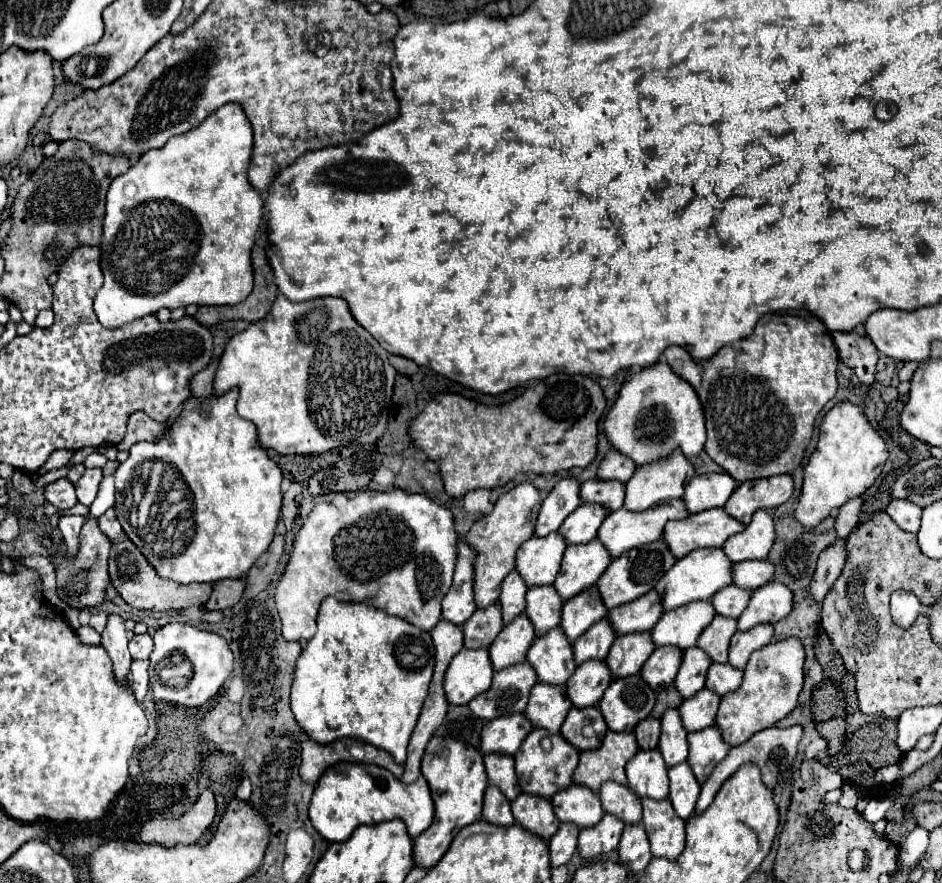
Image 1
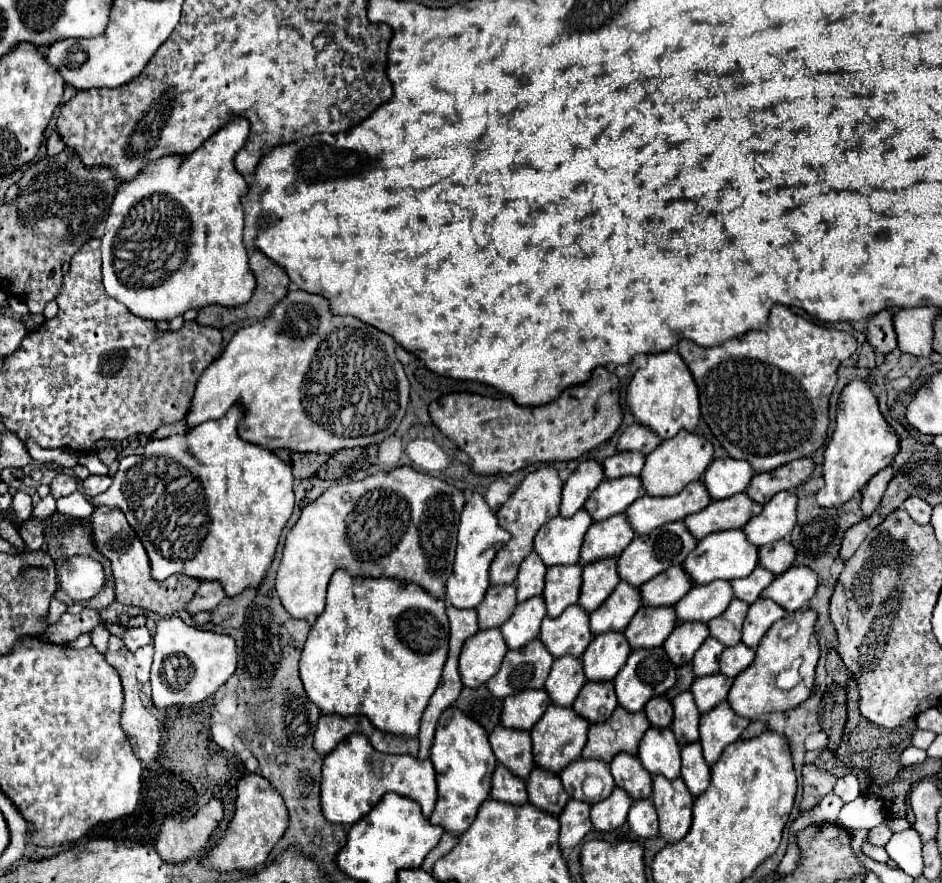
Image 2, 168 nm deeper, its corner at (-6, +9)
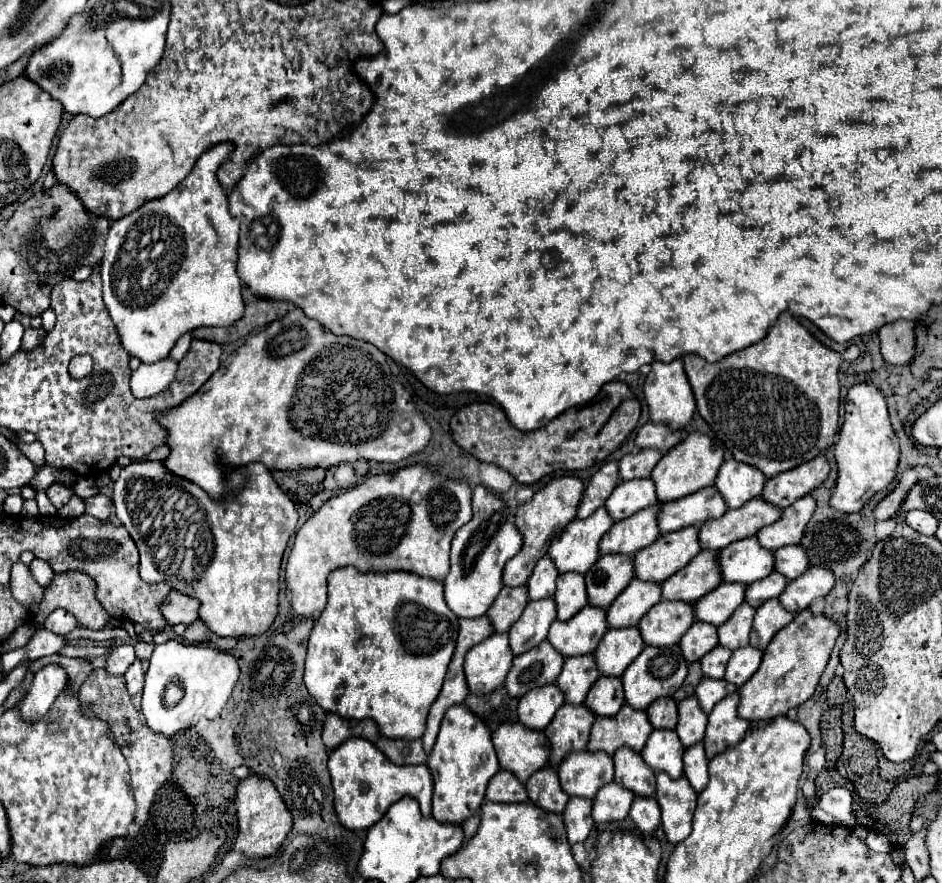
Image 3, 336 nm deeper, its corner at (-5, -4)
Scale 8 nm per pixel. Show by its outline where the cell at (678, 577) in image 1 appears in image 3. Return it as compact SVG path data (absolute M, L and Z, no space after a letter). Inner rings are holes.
M758 537L734 541L720 551L724 583L754 583L774 571L774 553L758 543Z

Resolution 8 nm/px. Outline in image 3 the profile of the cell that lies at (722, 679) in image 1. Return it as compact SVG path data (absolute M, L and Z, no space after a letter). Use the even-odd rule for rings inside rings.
M752 645L734 651L730 657L730 665L726 667L726 681L734 683L736 687L744 685L760 667L762 653L764 653L762 649L752 647Z

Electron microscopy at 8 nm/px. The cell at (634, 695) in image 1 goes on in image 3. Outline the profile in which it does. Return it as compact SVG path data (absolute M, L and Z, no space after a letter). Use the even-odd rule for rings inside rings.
M674 643L670 647L652 647L652 645L646 645L644 651L630 663L630 667L622 675L626 703L644 711L658 697L670 697L670 695L674 695L674 691L686 679L686 673L688 673L688 663L686 663L682 651L680 651L678 643Z

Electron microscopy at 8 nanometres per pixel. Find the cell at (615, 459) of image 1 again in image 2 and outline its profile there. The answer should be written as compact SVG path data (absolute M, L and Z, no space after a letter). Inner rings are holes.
M631 424L619 436L617 452L641 452L643 456L647 456L657 446L659 446L659 438L655 438L655 434L651 434L651 430L647 430L645 426L639 426L639 424Z

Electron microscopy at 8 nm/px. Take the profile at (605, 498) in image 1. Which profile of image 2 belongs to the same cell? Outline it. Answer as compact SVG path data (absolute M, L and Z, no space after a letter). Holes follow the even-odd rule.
M615 454L603 462L605 480L615 480L623 476L639 476L645 458L641 454Z

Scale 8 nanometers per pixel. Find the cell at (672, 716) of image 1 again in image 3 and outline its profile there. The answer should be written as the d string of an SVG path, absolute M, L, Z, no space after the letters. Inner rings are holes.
M694 695L686 697L678 703L676 733L684 747L690 747L704 739L706 723L708 723L708 715L702 711L702 707Z

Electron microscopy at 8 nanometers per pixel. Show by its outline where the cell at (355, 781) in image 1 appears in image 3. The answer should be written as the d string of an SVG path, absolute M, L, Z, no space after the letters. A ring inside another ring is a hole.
M350 737L340 747L336 747L336 751L330 751L328 771L330 771L332 787L334 787L334 807L336 807L336 815L338 815L340 823L344 827L348 827L348 829L368 829L368 827L372 827L374 823L378 823L382 819L382 815L388 811L388 807L392 803L396 803L398 799L402 799L404 795L410 795L410 797L418 799L422 815L430 815L430 811L432 811L430 809L432 807L432 775L430 775L428 767L426 765L394 765L368 739Z

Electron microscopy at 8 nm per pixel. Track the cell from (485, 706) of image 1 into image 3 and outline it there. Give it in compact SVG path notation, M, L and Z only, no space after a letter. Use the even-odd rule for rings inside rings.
M544 639L538 647L532 647L532 651L514 657L514 665L504 685L512 695L522 697L536 687L554 683L562 671L562 665L564 655L560 655L550 641Z

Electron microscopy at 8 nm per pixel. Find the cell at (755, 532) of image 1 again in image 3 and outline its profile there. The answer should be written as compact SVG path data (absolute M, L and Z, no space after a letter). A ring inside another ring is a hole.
M812 495L798 499L782 513L780 521L766 525L758 531L758 541L762 541L762 547L770 551L776 551L778 547L784 545L800 543L814 509L816 509L816 499Z

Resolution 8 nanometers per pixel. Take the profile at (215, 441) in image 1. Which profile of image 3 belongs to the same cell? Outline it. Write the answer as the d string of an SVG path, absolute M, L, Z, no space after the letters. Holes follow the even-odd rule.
M134 461L128 467L122 467L122 473L114 483L112 501L116 517L128 529L140 551L140 575L144 581L164 581L174 591L196 597L200 601L200 619L216 635L256 637L266 633L278 617L280 565L288 541L296 529L298 511L262 463L250 463L242 469L228 471L228 487L230 495L226 497L226 501L214 501L198 485L168 473L162 467L162 461ZM238 485L244 485L244 489L234 495L232 489L236 489ZM174 491L184 491L188 495L184 511L176 511L174 505L168 501Z

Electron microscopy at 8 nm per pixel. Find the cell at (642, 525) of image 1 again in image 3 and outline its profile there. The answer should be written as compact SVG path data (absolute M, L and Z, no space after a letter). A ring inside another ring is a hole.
M704 487L698 495L688 495L686 499L678 499L678 503L662 505L658 515L660 531L670 533L690 525L702 525L708 519L722 517L726 513L726 501L716 487Z

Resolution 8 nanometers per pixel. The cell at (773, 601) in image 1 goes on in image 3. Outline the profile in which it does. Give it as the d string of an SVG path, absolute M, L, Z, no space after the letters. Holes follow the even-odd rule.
M808 567L804 575L800 575L798 579L790 581L786 585L786 589L782 591L782 595L778 597L780 603L792 611L798 613L802 609L806 609L814 599L824 597L832 591L836 583L834 571L826 569L826 567Z

